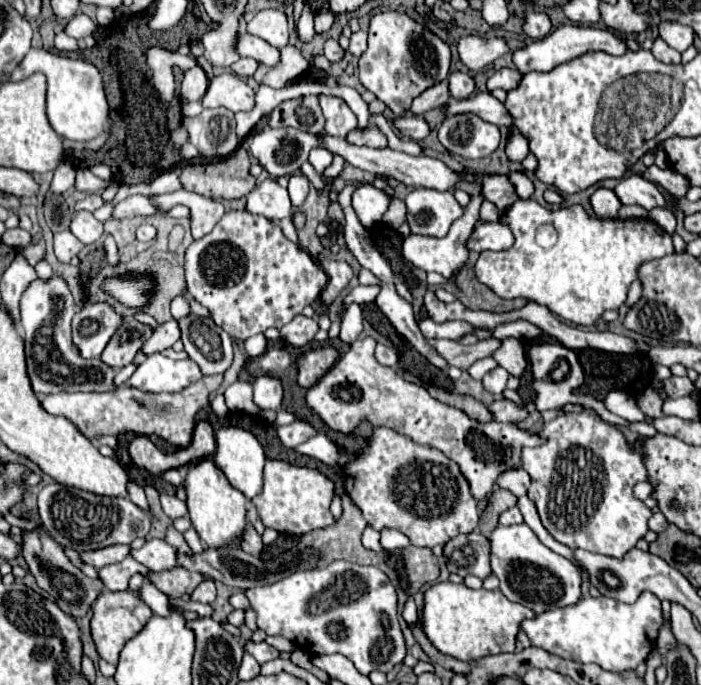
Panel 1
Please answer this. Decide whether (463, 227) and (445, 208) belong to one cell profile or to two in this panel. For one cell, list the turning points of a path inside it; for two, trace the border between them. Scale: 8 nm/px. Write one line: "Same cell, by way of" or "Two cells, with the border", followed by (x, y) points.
Two cells, with the border (411, 233), (436, 238), (443, 238), (449, 232), (451, 225), (457, 219), (459, 219), (459, 217), (463, 216), (464, 209)

